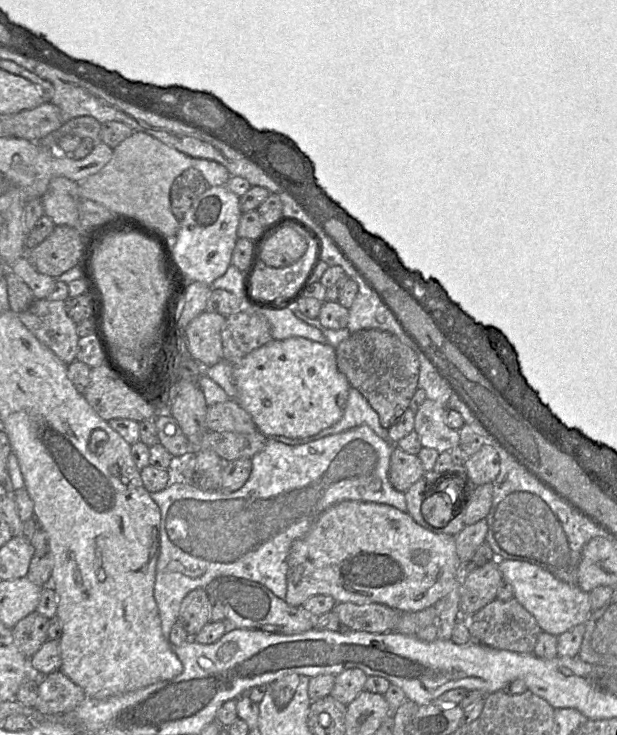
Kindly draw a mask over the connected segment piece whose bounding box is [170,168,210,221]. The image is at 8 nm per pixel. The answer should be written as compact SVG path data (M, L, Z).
M194 168L184 170L177 176L170 192L171 209L181 221L193 202L208 189L208 184L200 171Z

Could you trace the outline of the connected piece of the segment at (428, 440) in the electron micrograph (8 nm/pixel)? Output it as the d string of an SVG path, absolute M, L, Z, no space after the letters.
M425 399L415 413L414 431L422 447L439 453L459 447L459 431L446 424L446 408L430 399Z

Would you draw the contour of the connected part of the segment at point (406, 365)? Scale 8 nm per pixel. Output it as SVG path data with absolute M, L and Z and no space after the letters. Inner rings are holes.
M377 329L351 333L335 347L335 353L339 371L378 414L382 427L388 429L409 407L418 389L420 363L416 353L395 335Z

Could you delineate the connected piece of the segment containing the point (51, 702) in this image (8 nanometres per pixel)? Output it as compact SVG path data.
M61 670L40 677L37 708L43 714L62 714L86 700L84 690Z

